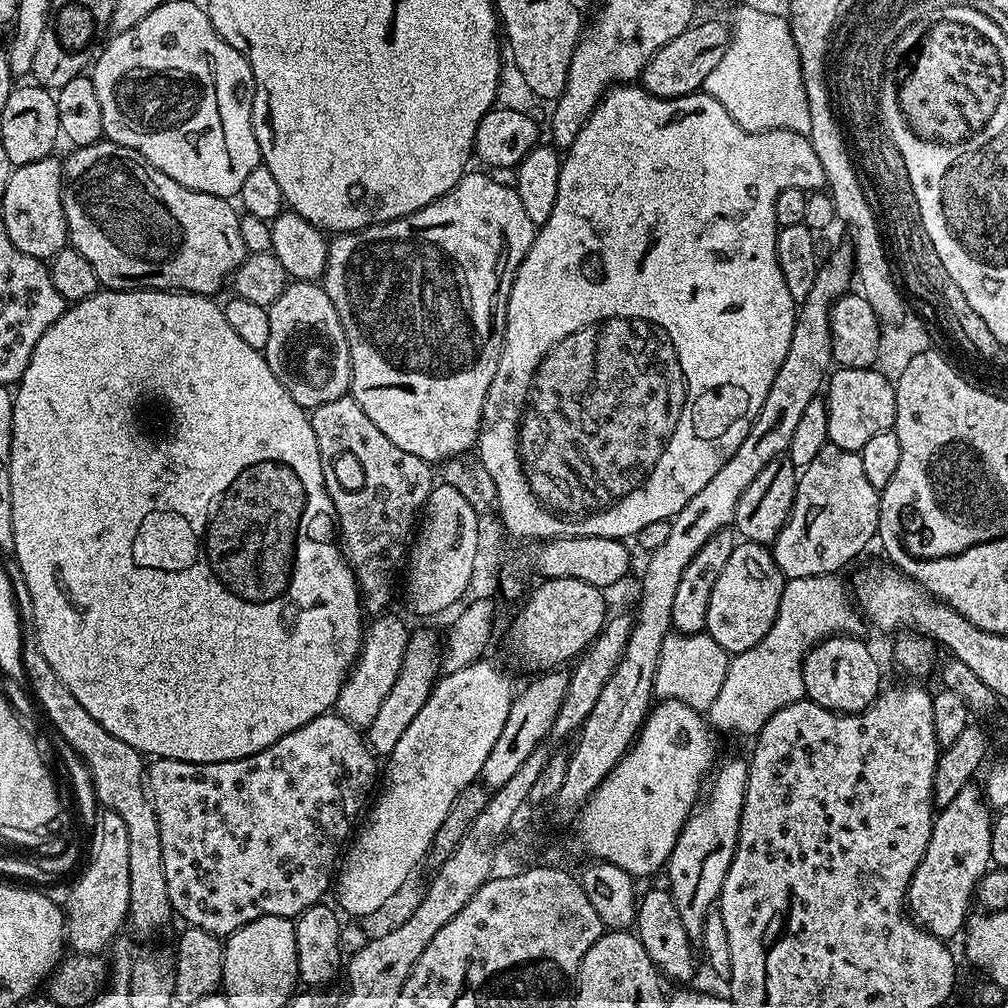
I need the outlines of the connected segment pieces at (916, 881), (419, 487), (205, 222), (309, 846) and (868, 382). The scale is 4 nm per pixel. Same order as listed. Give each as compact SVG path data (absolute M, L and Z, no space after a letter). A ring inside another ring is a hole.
M975 783L956 795L950 806L939 809L932 822L930 842L906 893L906 907L913 920L940 940L959 937L970 915L968 899L973 899L978 883L992 864L992 822L994 816L981 789Z
M351 394L311 409L310 419L321 460L330 462L338 454L354 454L354 458L362 462L362 470L366 470L362 490L351 493L352 504L336 504L338 540L356 573L363 607L367 611L369 608L372 614L383 613L392 600L396 579L399 581L405 571L418 517L425 511L433 490L433 465L394 446L394 442L370 422L366 410L358 406Z
M101 138L96 144L72 148L68 161L63 161L64 197L68 244L94 266L98 282L113 292L131 292L141 288L193 292L215 297L220 287L248 255L242 240L241 213L231 199L202 194L174 182L170 174L162 174L142 154L121 144Z
M325 714L323 716L319 716L318 718L314 718L310 722L306 722L306 726L302 726L298 730L294 730L282 738L278 738L278 742L274 742L274 746L270 746L266 750L262 750L258 754L247 756L246 758L227 760L226 762L214 762L213 764L191 764L190 762L178 762L177 760L162 760L159 758L153 759L146 768L146 787L148 790L148 797L151 798L152 805L154 806L154 814L158 818L158 834L162 836L162 866L166 870L166 890L170 890L170 902L172 903L173 913L175 913L177 917L181 916L181 918L185 920L183 922L185 925L194 928L201 928L202 930L206 930L215 936L227 938L227 936L229 936L234 930L238 930L242 926L246 926L246 922L254 922L263 916L287 916L289 918L295 918L299 916L300 913L306 911L310 906L321 903L321 901L325 899L324 891L326 891L327 888L329 891L330 885L333 883L334 873L337 871L338 861L342 856L342 849L349 843L350 837L353 835L354 825L357 823L356 815L359 814L360 807L362 807L362 812L366 801L369 799L370 793L373 791L374 785L377 783L378 768L376 772L376 763L378 763L378 757L376 753L368 747L365 733L361 731L357 725L351 724L349 720L343 720L338 714Z
M841 368L827 377L828 443L847 452L860 452L874 434L893 431L896 422L896 390L891 379L870 368Z

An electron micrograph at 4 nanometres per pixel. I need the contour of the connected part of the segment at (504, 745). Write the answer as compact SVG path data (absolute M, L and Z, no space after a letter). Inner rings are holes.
M548 670L537 676L540 677L530 681L521 693L519 691L513 697L506 726L502 726L502 734L498 734L498 742L494 742L494 750L486 754L486 762L482 766L479 779L487 782L493 789L506 786L506 781L514 778L518 766L522 766L522 762L530 758L530 754L539 744L549 739L554 718L558 718L558 710L562 710L569 673L564 670Z

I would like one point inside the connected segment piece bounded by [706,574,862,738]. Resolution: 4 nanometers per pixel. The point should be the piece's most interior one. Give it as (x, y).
(760, 681)

